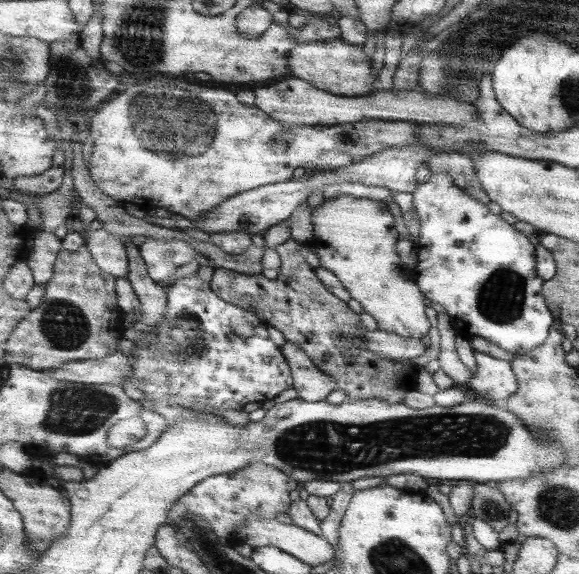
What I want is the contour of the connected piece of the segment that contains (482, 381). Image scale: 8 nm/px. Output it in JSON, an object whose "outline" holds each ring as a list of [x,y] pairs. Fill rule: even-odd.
{"outline":[[[474,350],[474,356],[478,360],[478,374],[470,380],[470,388],[476,392],[476,398],[484,398],[486,402],[498,402],[498,400],[510,400],[512,396],[516,396],[516,392],[520,390],[520,380],[514,372],[514,362],[498,360],[478,350]]]}

